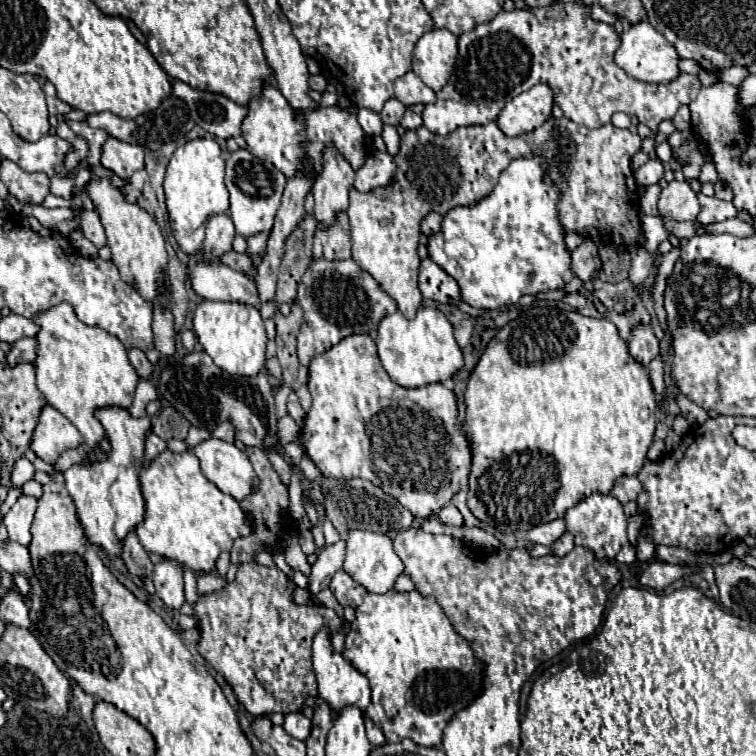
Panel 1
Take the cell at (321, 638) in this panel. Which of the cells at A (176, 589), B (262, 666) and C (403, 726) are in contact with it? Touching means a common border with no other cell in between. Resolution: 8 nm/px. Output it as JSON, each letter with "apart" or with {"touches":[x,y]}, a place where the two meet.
{"A":"apart","B":{"touches":[311,656]},"C":{"touches":[363,675]}}

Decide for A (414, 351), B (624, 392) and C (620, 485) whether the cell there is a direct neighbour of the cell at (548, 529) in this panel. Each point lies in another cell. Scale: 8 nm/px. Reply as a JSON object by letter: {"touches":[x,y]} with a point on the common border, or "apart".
{"A":"apart","B":{"touches":[542,523]},"C":"apart"}

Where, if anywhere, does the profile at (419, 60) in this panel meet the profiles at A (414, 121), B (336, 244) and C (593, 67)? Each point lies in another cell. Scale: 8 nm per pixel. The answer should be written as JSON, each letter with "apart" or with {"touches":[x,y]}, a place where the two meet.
{"A":"apart","B":"apart","C":{"touches":[454,65]}}

